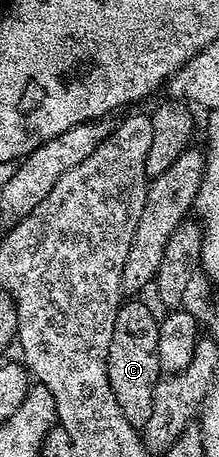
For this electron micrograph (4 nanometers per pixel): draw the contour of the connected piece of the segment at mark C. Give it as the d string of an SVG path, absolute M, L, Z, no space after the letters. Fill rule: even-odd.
M126 299L121 302L116 323L112 327L112 343L108 343L108 383L124 419L135 429L145 430L148 419L152 419L154 410L154 392L163 376L160 367L160 355L156 346L159 318L140 299Z

